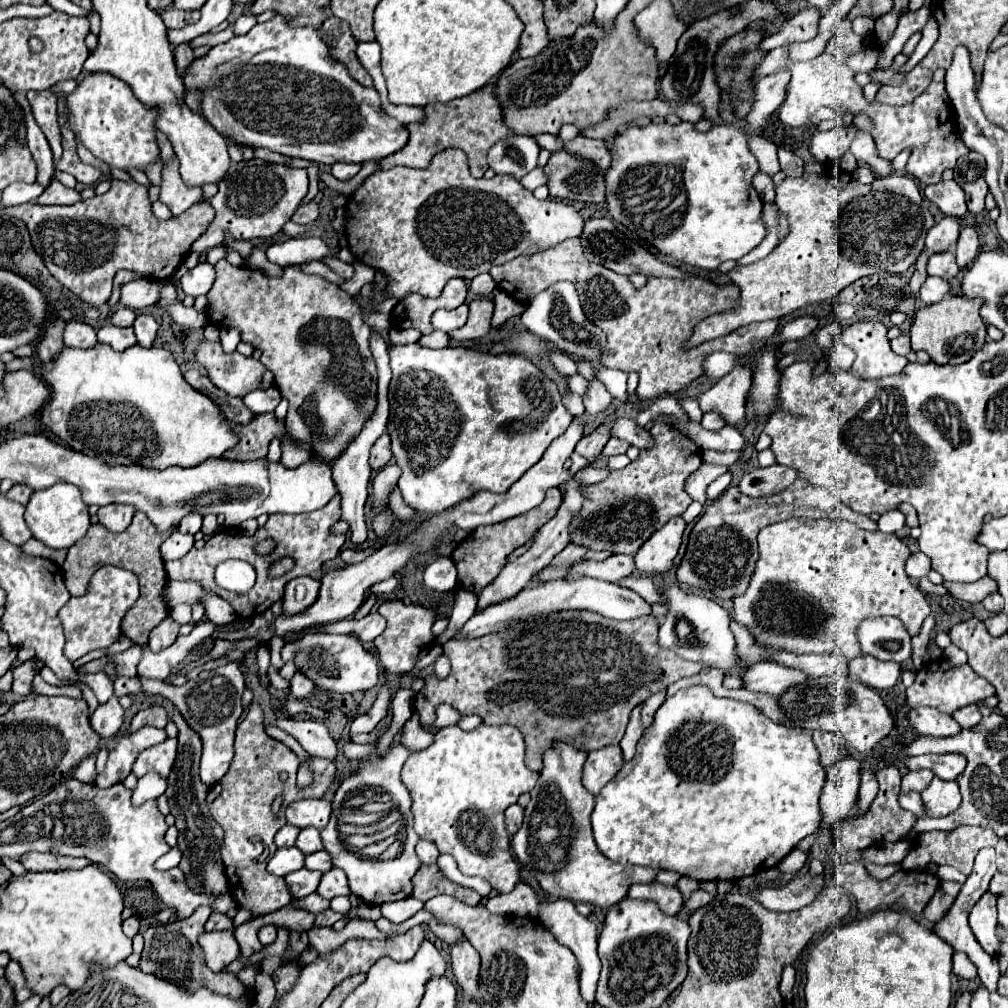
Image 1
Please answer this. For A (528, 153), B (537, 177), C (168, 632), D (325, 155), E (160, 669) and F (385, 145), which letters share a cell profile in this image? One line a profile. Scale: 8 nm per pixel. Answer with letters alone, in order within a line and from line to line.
A
B
C
D F
E

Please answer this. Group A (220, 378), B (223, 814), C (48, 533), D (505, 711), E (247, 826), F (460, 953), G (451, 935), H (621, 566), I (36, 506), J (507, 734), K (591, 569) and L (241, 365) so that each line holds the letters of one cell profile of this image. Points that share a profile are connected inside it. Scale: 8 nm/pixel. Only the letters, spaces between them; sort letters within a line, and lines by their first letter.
A L
B E
C I
D
F
G
H K
J

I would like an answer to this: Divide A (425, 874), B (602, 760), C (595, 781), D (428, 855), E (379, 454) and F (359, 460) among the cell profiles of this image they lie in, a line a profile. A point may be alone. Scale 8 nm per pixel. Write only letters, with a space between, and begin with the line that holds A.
A
B C
D
E
F

